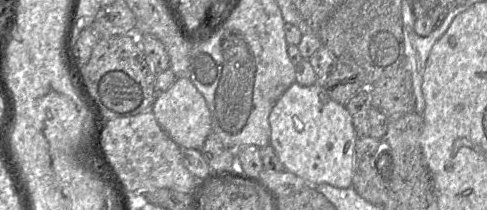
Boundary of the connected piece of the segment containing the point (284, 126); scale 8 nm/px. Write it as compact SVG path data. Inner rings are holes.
M294 82L277 100L268 120L271 127L270 144L286 171L301 177L312 186L352 186L358 136L346 107L333 101L321 82L311 86Z

